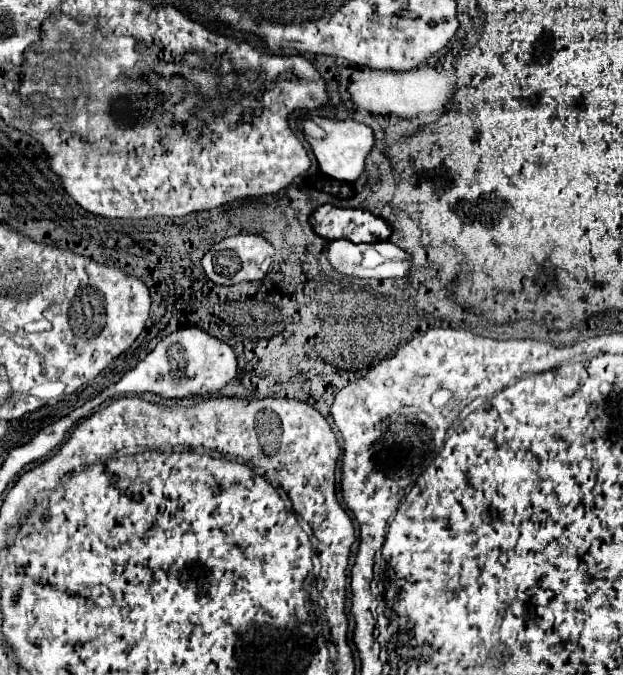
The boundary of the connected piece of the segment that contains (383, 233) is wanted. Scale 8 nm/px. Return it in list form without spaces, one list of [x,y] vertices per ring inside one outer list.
[[[321,205],[311,213],[309,223],[319,237],[329,241],[385,241],[391,235],[387,221],[365,209],[339,209],[333,205]]]

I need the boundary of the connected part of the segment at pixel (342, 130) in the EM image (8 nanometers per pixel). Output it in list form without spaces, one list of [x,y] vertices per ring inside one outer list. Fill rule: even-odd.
[[[313,117],[313,121],[325,131],[323,137],[319,137],[319,139],[307,139],[315,153],[321,173],[325,173],[333,179],[339,179],[339,181],[355,181],[363,173],[365,157],[373,147],[373,131],[367,125],[357,123],[353,119],[341,121],[335,117]]]

